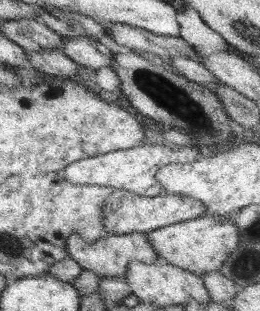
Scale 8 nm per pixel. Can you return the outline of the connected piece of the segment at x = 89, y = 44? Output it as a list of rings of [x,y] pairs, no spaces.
[[[88,36],[63,37],[62,51],[66,57],[75,61],[79,66],[98,69],[102,66],[112,67],[112,56],[114,53]]]

